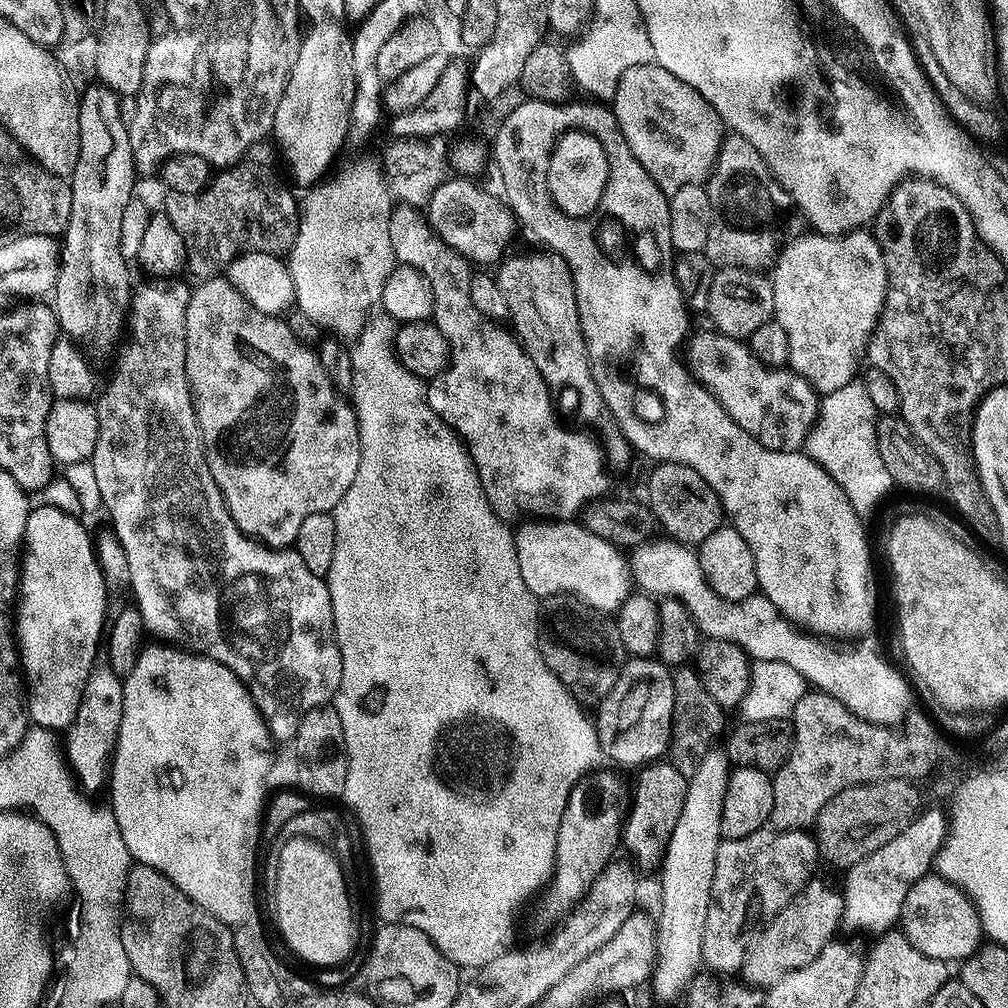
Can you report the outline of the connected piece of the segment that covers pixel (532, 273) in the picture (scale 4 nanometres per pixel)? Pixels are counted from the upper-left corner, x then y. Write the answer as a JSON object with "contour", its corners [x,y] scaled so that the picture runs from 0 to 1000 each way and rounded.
{"contour":[[[535,248],[536,250],[516,250],[513,254],[501,253],[491,267],[490,273],[494,284],[498,284],[498,292],[502,292],[504,317],[507,328],[513,337],[520,342],[520,350],[534,363],[534,371],[538,371],[544,380],[544,386],[550,391],[550,400],[557,410],[563,409],[567,401],[575,408],[579,417],[591,417],[600,412],[599,396],[595,394],[593,383],[587,374],[587,364],[583,358],[581,339],[577,331],[577,323],[573,315],[573,300],[567,279],[567,269],[552,250]]]}

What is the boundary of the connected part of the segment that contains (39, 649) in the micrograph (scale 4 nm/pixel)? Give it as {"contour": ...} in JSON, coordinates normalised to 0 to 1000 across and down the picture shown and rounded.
{"contour":[[[54,502],[32,504],[26,514],[14,630],[28,691],[28,713],[37,722],[70,722],[109,611],[109,588],[95,556],[93,536],[79,518]]]}

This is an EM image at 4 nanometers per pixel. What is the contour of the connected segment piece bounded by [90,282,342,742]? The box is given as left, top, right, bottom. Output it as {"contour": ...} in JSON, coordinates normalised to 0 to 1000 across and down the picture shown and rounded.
{"contour":[[[179,280],[147,281],[151,282],[143,282],[136,290],[134,287],[130,291],[125,311],[125,336],[114,350],[115,362],[111,365],[111,374],[108,375],[99,398],[94,398],[93,401],[97,411],[97,438],[93,442],[93,450],[89,457],[91,476],[95,479],[95,488],[99,491],[108,514],[111,515],[110,527],[117,534],[121,546],[125,546],[125,558],[129,558],[129,587],[130,590],[135,590],[133,599],[141,609],[144,628],[164,640],[203,651],[228,664],[244,681],[252,700],[258,705],[258,710],[266,721],[266,729],[271,735],[285,736],[296,724],[296,716],[300,716],[302,709],[326,697],[339,677],[339,649],[333,636],[331,605],[325,576],[320,571],[311,569],[304,563],[304,558],[300,558],[298,551],[289,543],[275,546],[266,543],[265,540],[259,540],[238,528],[232,516],[228,514],[224,498],[208,470],[208,462],[202,457],[202,440],[198,437],[196,415],[190,402],[190,385],[187,381],[185,371],[185,304],[188,300],[190,286],[188,283],[175,282]]]}

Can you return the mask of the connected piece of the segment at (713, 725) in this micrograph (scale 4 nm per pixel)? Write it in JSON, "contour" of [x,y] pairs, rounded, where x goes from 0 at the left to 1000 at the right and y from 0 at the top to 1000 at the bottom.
{"contour":[[[672,662],[667,676],[669,677],[669,708],[667,709],[667,734],[663,738],[662,749],[665,751],[666,758],[678,770],[684,771],[690,767],[696,752],[706,745],[713,735],[710,733],[713,732],[714,725],[716,725],[715,730],[719,725],[720,706],[712,696],[708,696],[708,692],[704,692],[704,685],[700,685],[689,662]]]}

